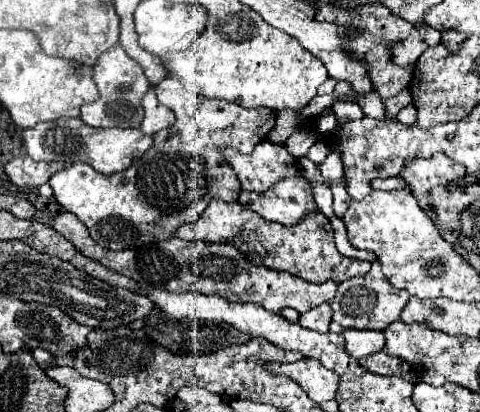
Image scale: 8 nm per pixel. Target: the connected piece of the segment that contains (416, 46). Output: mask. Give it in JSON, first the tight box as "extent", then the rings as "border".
{"extent":[393,27,427,65],"border":[[[415,27],[415,31],[411,33],[409,39],[405,39],[405,43],[397,41],[393,43],[393,61],[397,65],[409,65],[409,63],[417,63],[419,55],[427,49],[427,43],[421,39],[421,31],[419,27]]]}

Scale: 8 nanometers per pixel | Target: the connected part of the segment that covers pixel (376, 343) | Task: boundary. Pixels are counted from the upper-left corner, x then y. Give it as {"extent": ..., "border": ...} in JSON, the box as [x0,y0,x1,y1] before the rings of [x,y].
{"extent":[341,329,385,359],"border":[[[343,329],[341,335],[345,337],[345,349],[353,359],[367,357],[377,353],[385,347],[385,337],[381,331],[357,331],[357,329]]]}

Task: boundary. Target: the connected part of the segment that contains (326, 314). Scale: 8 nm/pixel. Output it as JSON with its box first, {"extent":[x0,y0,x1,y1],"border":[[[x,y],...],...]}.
{"extent":[299,303,331,333],"border":[[[327,303],[303,313],[301,319],[299,319],[301,327],[315,329],[315,331],[321,331],[321,333],[329,331],[329,323],[331,323],[331,307]]]}

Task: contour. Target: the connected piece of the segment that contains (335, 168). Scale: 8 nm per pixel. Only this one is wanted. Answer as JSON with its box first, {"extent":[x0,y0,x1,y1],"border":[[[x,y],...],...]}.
{"extent":[319,149,343,181],"border":[[[333,149],[327,155],[325,163],[319,165],[321,173],[331,179],[331,181],[339,181],[343,177],[343,169],[341,169],[341,153],[338,149]]]}

